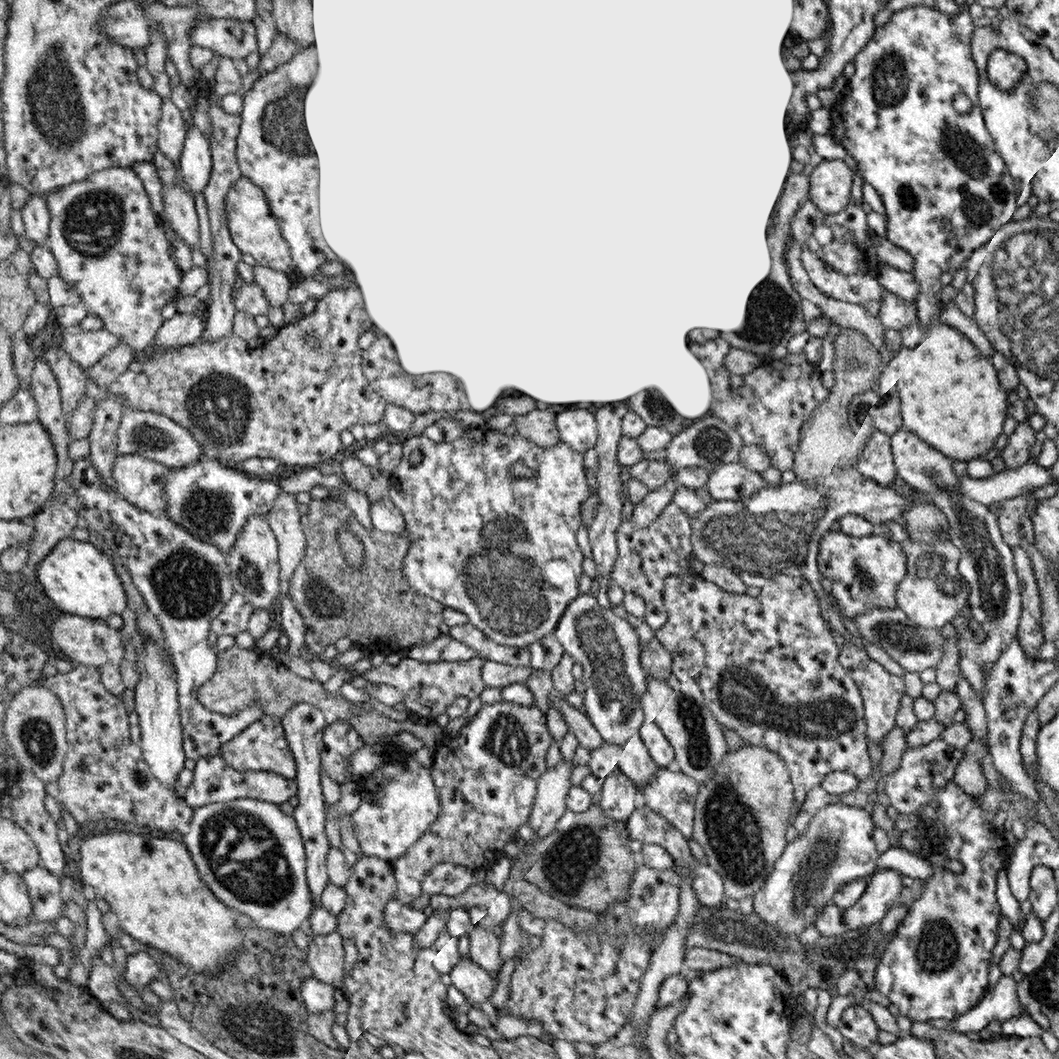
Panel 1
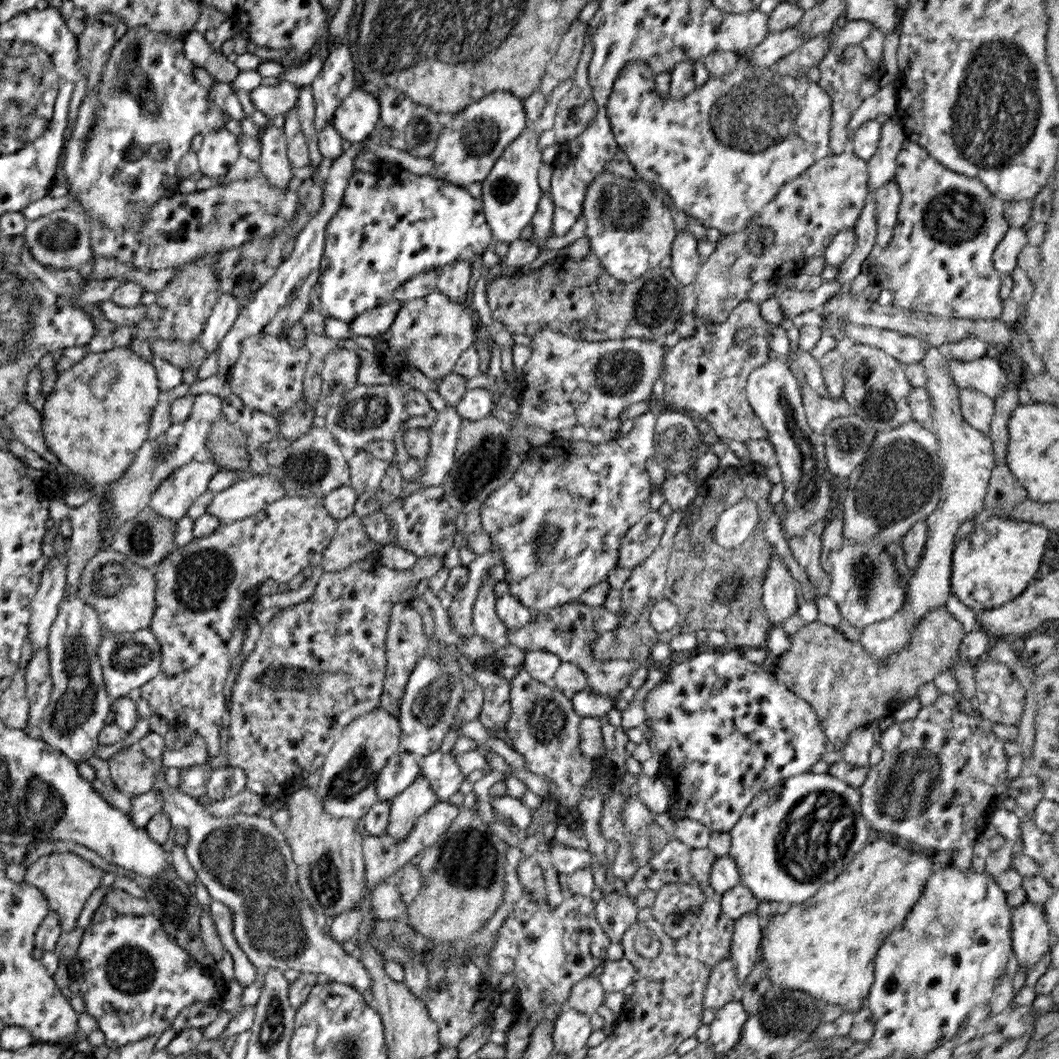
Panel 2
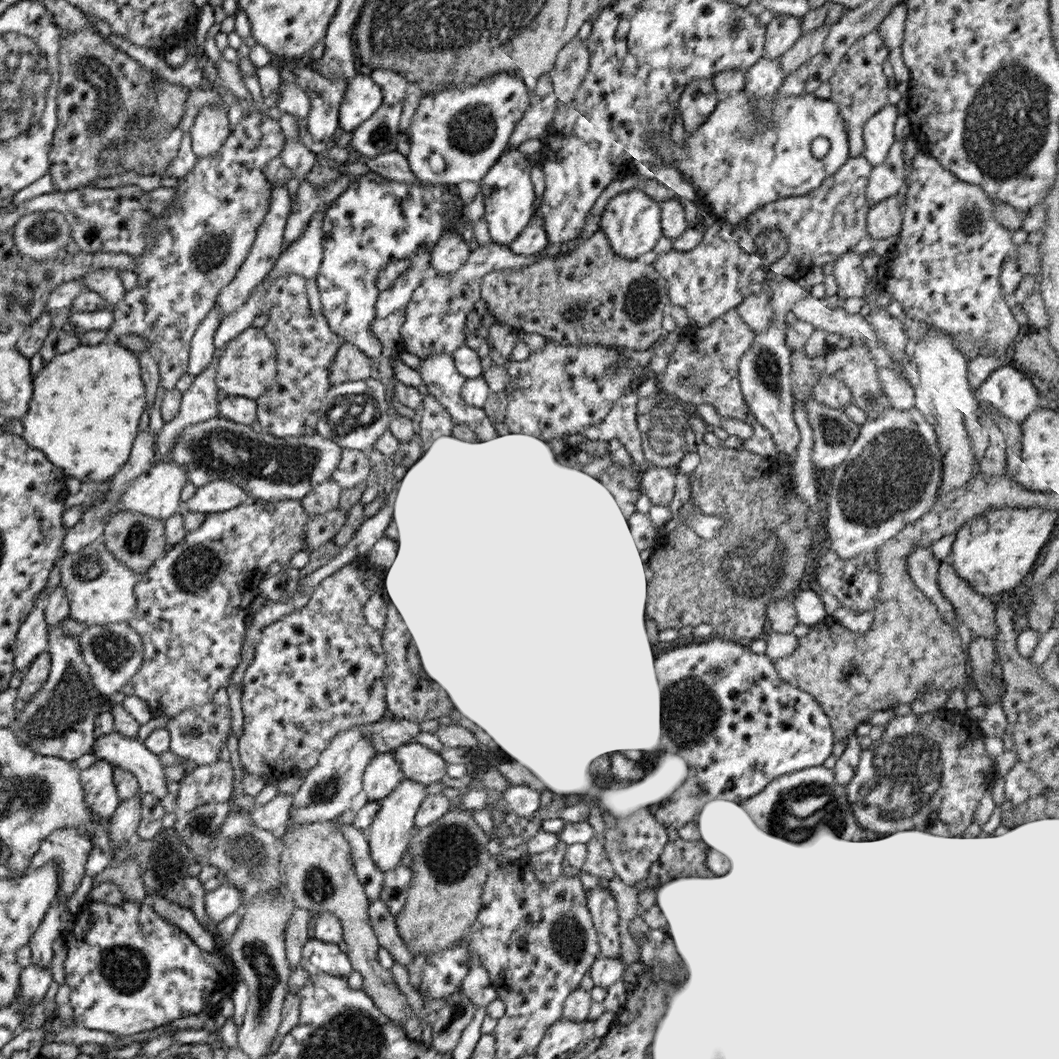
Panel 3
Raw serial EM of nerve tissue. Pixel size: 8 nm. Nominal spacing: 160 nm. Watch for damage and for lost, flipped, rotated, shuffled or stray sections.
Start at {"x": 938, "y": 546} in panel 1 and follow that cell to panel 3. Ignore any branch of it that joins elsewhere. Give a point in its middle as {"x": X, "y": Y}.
{"x": 99, "y": 591}

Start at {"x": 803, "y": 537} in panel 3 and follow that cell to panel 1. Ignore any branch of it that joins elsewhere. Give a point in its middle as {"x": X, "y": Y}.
{"x": 373, "y": 605}

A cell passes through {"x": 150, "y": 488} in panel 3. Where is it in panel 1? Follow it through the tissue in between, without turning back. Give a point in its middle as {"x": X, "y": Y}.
{"x": 877, "y": 462}

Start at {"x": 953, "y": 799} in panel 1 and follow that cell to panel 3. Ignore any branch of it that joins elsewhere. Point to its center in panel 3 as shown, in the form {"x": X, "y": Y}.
{"x": 128, "y": 971}

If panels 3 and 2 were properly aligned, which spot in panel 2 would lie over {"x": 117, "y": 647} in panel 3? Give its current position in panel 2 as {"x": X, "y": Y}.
{"x": 125, "y": 654}

